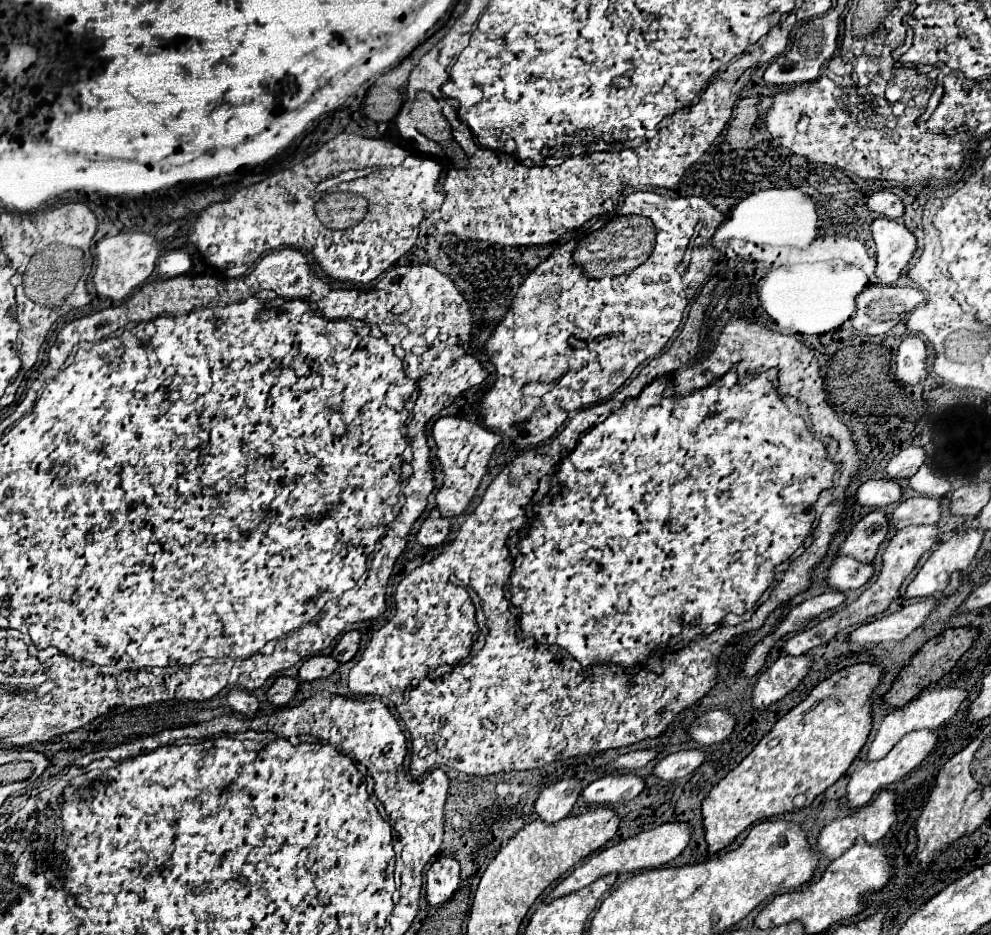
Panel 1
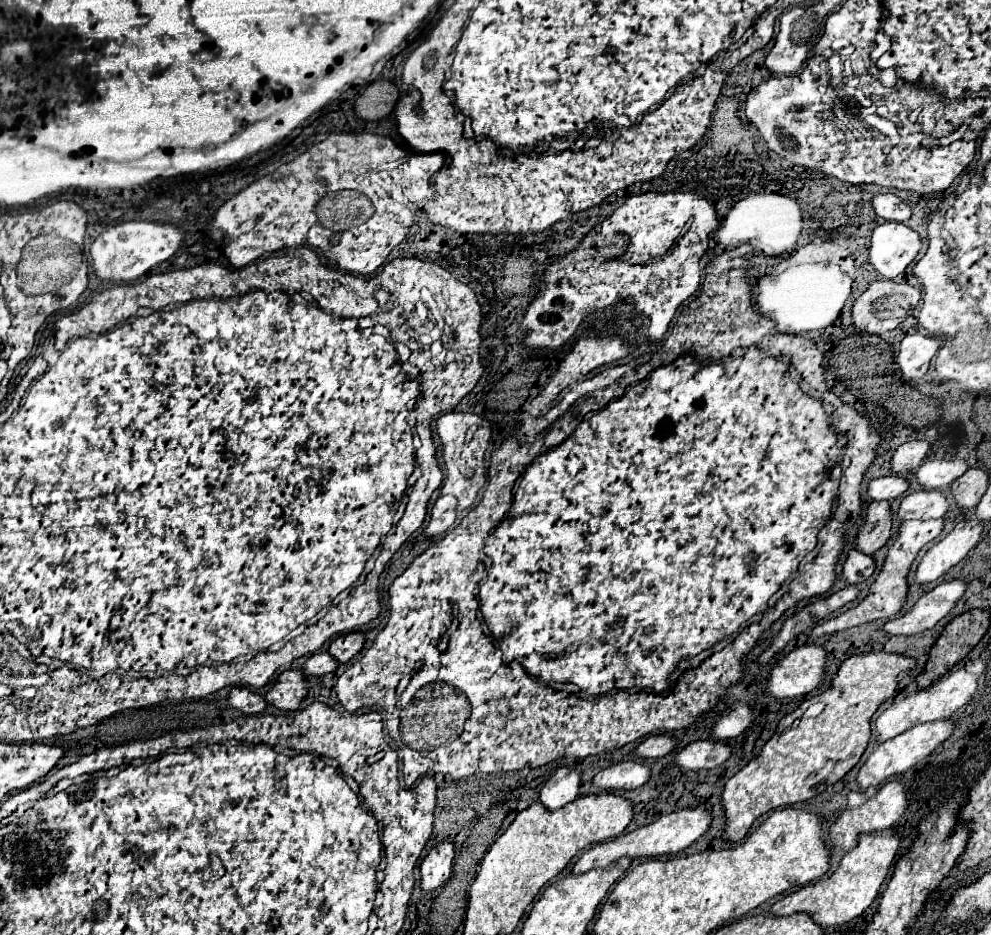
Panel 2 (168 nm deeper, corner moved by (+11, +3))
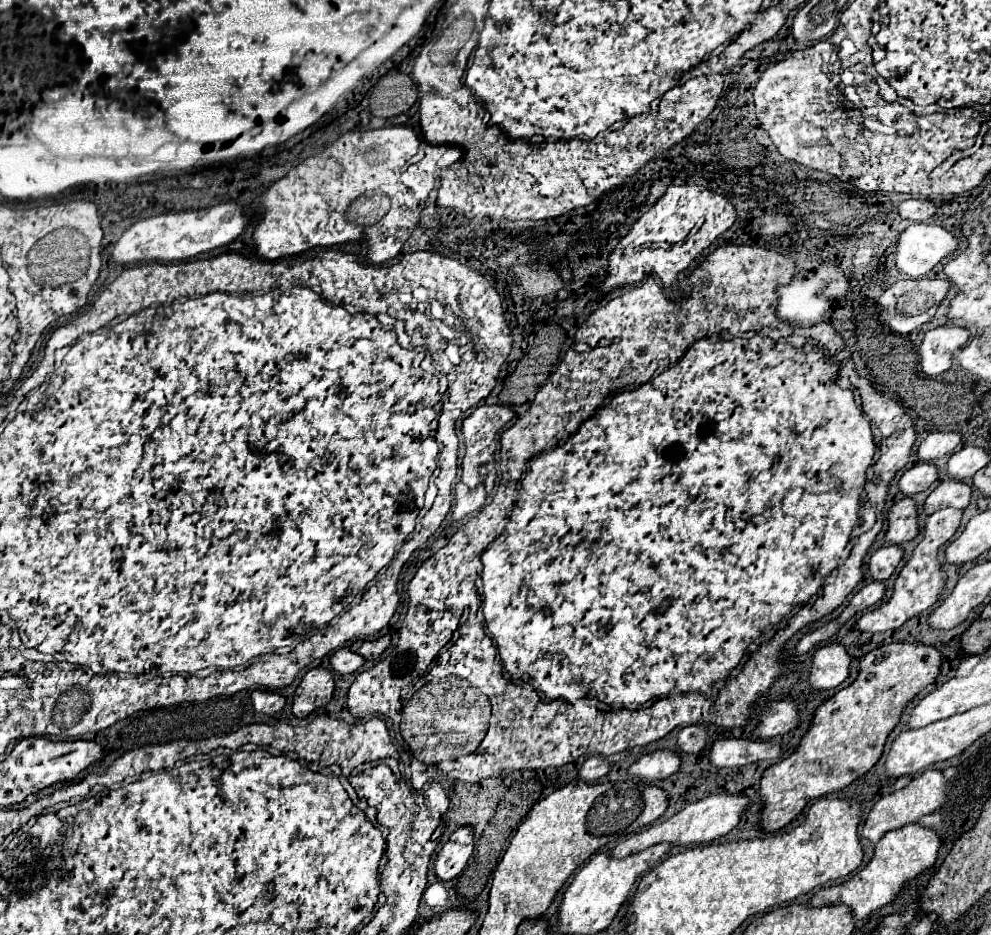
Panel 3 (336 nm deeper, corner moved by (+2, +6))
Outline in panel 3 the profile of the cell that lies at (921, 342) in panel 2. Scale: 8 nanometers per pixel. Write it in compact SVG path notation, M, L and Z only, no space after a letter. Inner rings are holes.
M936 327L926 331L920 345L921 371L927 377L934 377L950 369L954 351L962 347L968 337L970 333L962 327Z

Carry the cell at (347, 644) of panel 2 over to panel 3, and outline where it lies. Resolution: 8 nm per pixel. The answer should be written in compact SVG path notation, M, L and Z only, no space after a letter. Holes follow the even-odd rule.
M386 634L384 637L373 641L357 640L351 645L351 650L355 653L360 653L365 659L378 660L390 643L391 635Z

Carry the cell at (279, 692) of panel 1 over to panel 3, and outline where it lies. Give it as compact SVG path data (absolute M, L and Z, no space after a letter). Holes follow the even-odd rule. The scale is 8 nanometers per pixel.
M322 667L310 669L300 685L294 691L294 701L292 701L292 711L298 719L304 719L312 711L324 707L334 691L334 681L330 671Z

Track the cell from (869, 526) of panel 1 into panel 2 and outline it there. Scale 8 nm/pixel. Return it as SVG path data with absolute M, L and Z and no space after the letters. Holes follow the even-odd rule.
M871 502L867 508L867 522L857 536L857 550L873 554L891 538L893 518L889 502Z

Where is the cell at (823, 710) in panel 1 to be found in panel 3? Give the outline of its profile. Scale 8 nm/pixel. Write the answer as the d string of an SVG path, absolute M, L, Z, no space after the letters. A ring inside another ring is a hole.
M890 643L866 653L854 683L840 689L816 709L796 751L762 773L758 787L762 799L760 827L764 831L778 831L788 825L808 801L840 791L864 775L880 759L884 741L896 727L904 705L936 681L940 663L940 651L928 645Z

